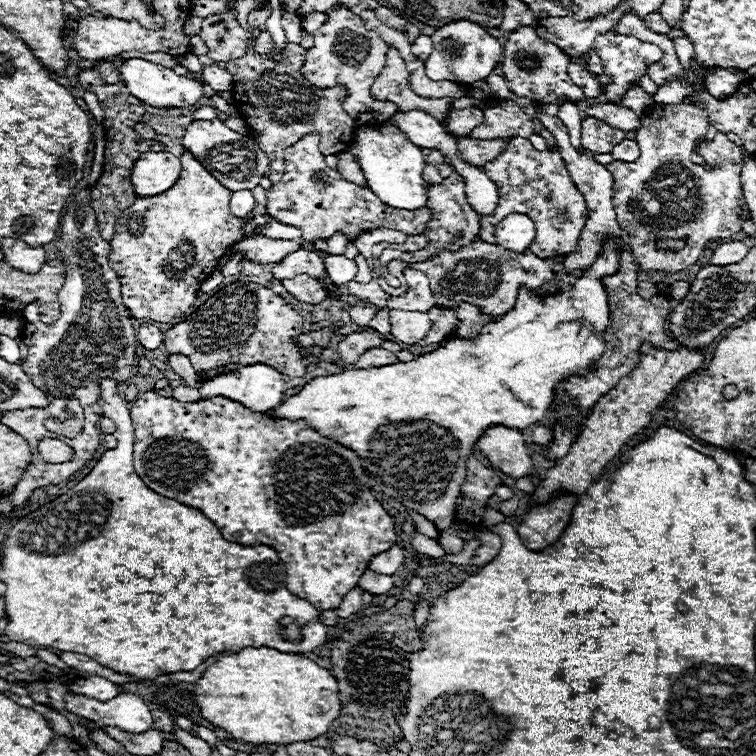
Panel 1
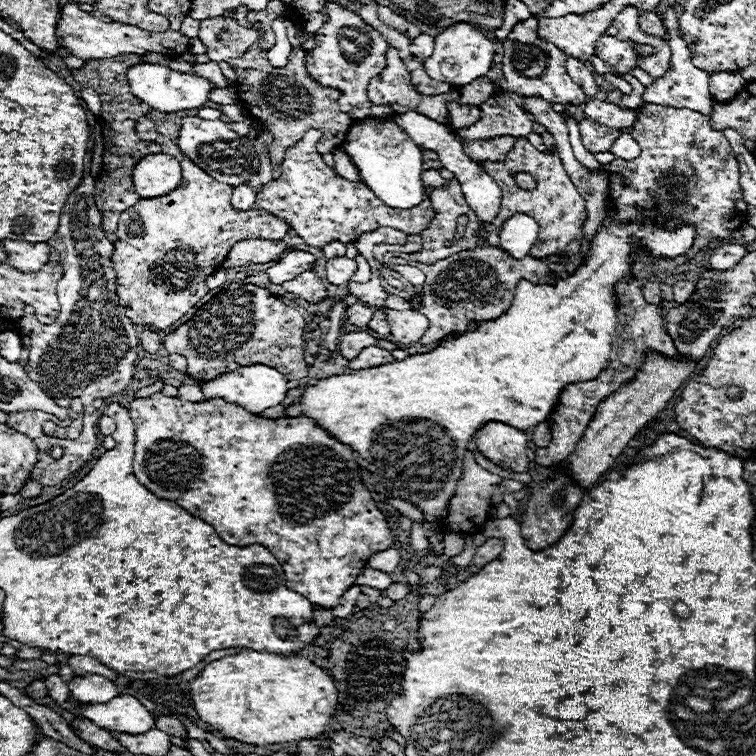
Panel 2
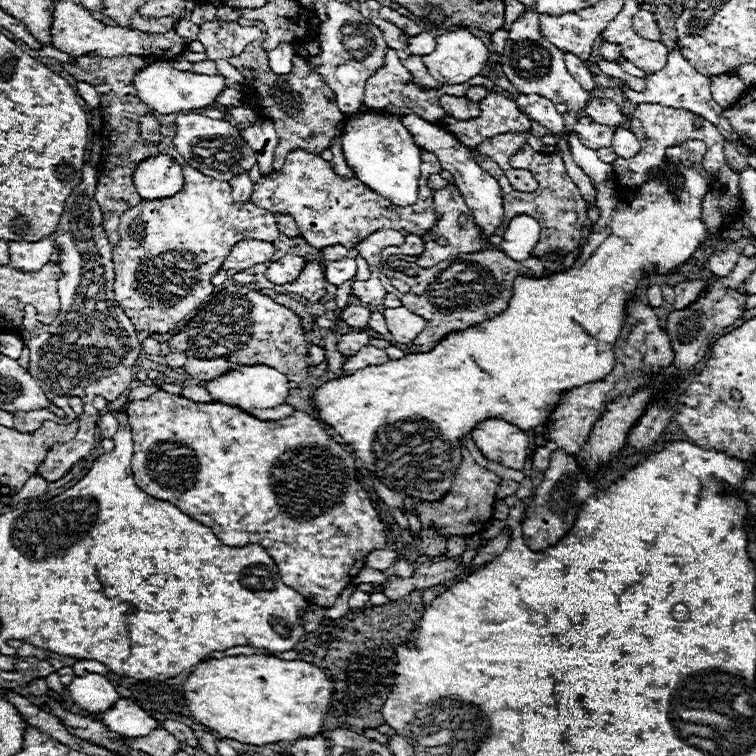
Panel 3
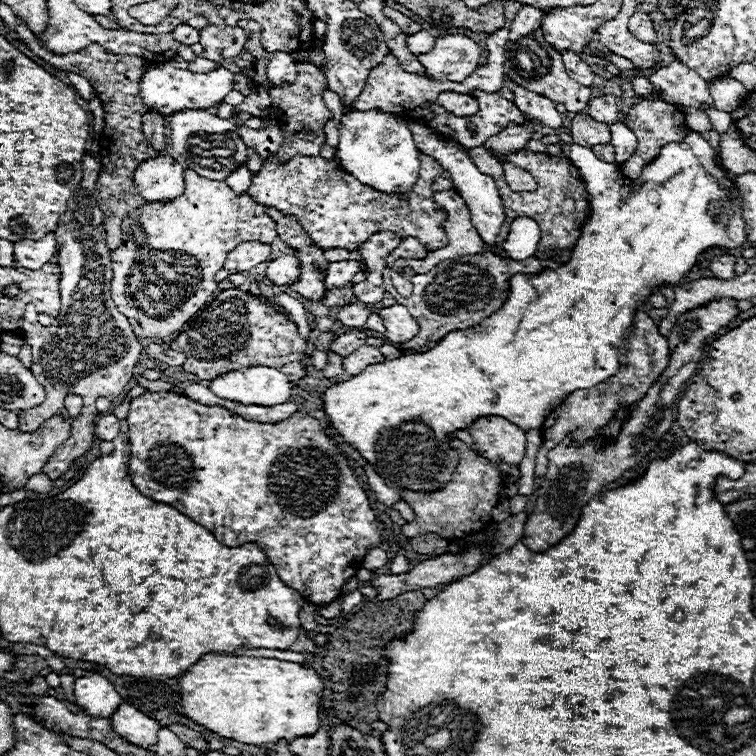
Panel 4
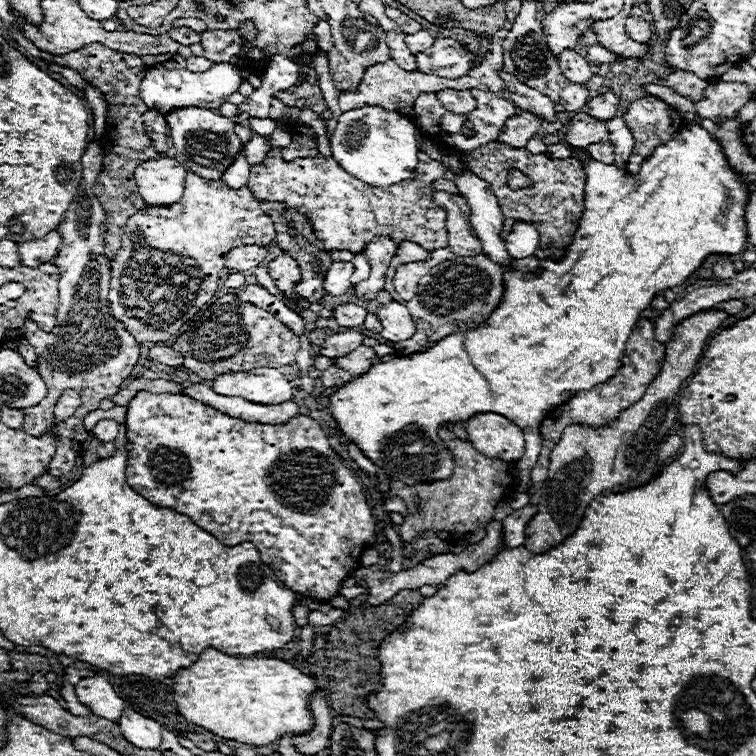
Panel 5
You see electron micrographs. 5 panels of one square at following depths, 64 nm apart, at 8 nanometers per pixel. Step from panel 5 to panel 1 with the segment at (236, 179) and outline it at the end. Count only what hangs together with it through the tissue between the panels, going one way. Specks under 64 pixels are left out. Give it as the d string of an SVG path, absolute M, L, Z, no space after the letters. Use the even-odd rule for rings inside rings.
M238 190L238 192L232 192L232 200L230 200L230 212L234 214L234 216L244 216L244 214L248 214L252 208L254 208L254 196L252 196L252 192L248 192L248 190Z

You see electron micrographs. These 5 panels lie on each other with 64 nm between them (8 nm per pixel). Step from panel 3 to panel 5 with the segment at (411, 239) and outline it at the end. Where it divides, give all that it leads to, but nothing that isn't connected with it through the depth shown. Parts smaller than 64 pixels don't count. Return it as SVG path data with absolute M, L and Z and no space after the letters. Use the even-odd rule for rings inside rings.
M404 242L404 244L398 248L396 256L392 258L392 264L390 264L390 272L388 272L388 276L392 276L392 274L396 272L398 266L402 266L402 264L406 264L406 262L418 262L418 260L426 260L426 250L424 250L422 246L418 246L418 244Z

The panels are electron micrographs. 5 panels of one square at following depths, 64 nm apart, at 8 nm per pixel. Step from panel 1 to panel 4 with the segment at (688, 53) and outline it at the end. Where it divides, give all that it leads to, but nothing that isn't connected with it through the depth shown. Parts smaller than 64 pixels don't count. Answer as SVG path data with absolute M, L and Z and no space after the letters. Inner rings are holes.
M672 60L666 68L660 68L654 76L650 76L650 82L656 90L662 90L664 96L652 94L646 98L660 98L668 104L682 104L694 108L700 108L700 104L704 102L712 104L712 98L708 94L708 82L694 70L682 66L678 60ZM714 108L708 110L708 118L710 118L710 122L712 122L712 126L714 126L716 132L726 132L728 126L730 126L730 122L732 122L732 120L730 120L730 114L718 112L718 110L714 110Z

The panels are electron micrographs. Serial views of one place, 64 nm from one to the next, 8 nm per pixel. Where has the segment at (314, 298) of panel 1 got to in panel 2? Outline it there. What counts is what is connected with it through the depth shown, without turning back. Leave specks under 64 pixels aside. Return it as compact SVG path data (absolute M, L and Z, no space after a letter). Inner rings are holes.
M306 270L298 278L294 278L290 282L284 282L282 286L284 286L286 292L296 294L298 298L302 298L306 302L312 302L312 304L318 304L326 298L324 282L318 278L318 274L314 270Z

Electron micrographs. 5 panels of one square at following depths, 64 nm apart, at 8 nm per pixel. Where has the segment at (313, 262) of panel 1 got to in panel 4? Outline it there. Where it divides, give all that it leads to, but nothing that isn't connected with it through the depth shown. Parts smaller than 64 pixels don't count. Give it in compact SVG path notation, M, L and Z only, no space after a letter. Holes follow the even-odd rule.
M284 254L284 256L268 262L266 278L270 282L274 282L276 286L286 286L286 284L298 282L298 278L300 278L300 262L298 262L298 258L292 256L292 254Z

